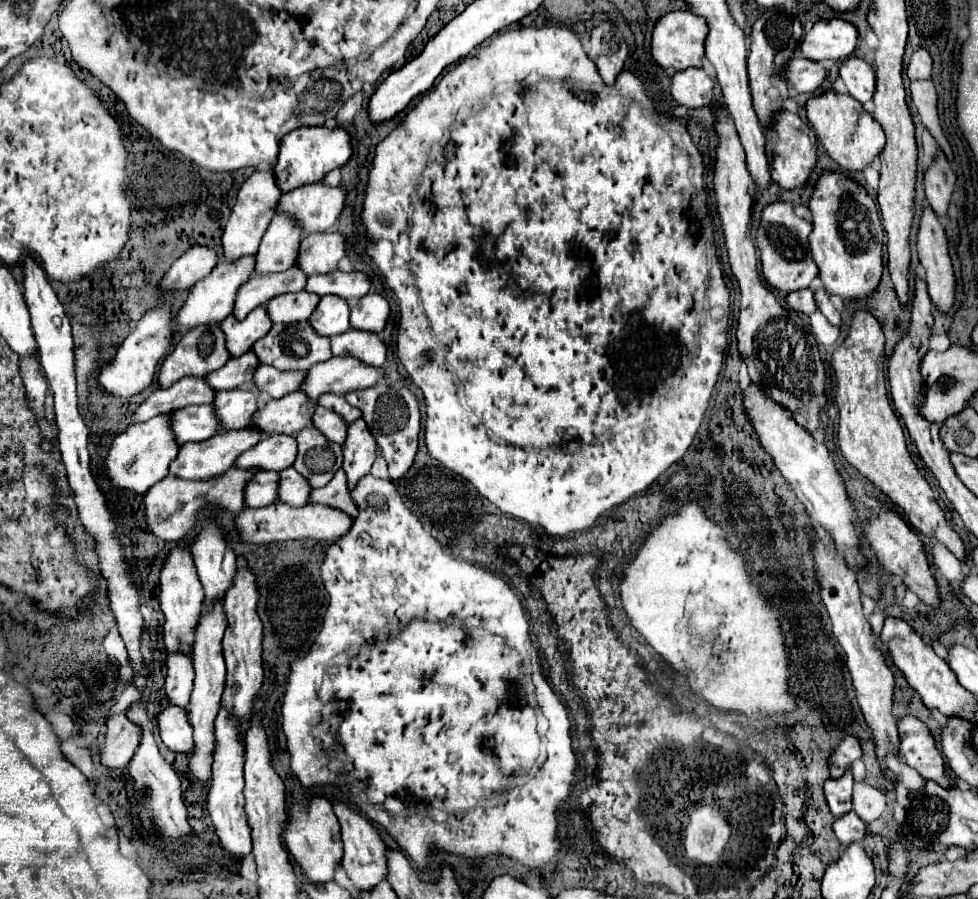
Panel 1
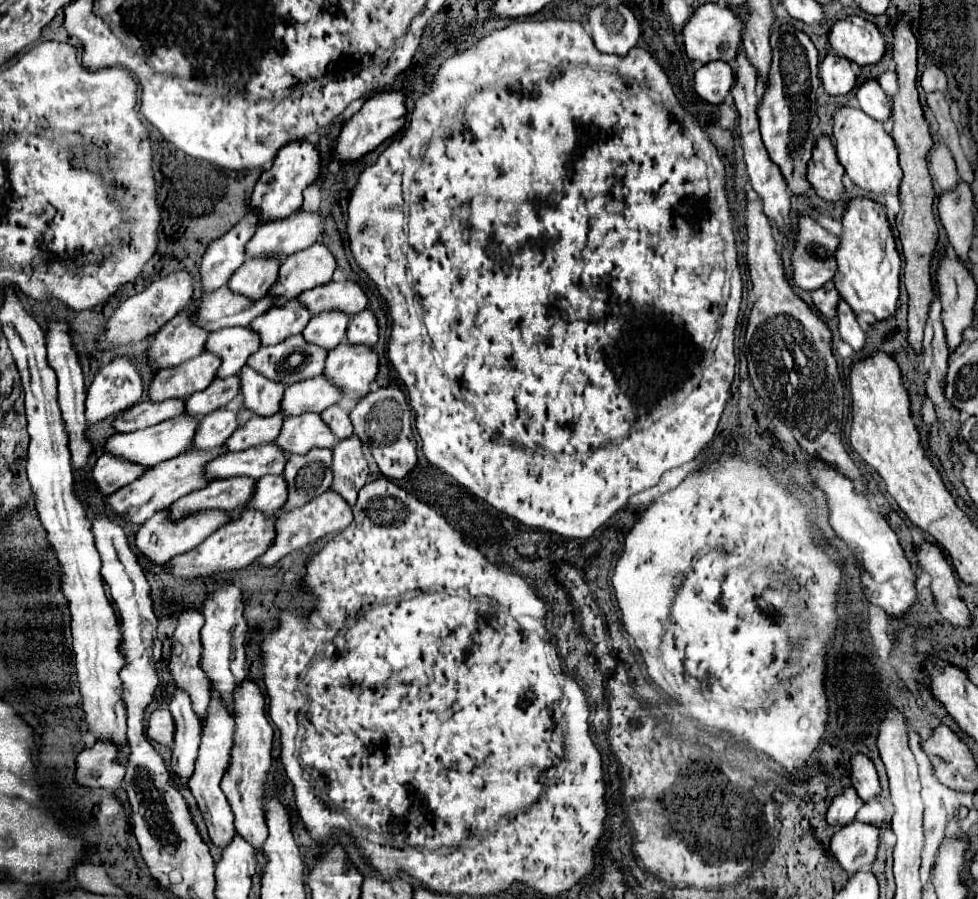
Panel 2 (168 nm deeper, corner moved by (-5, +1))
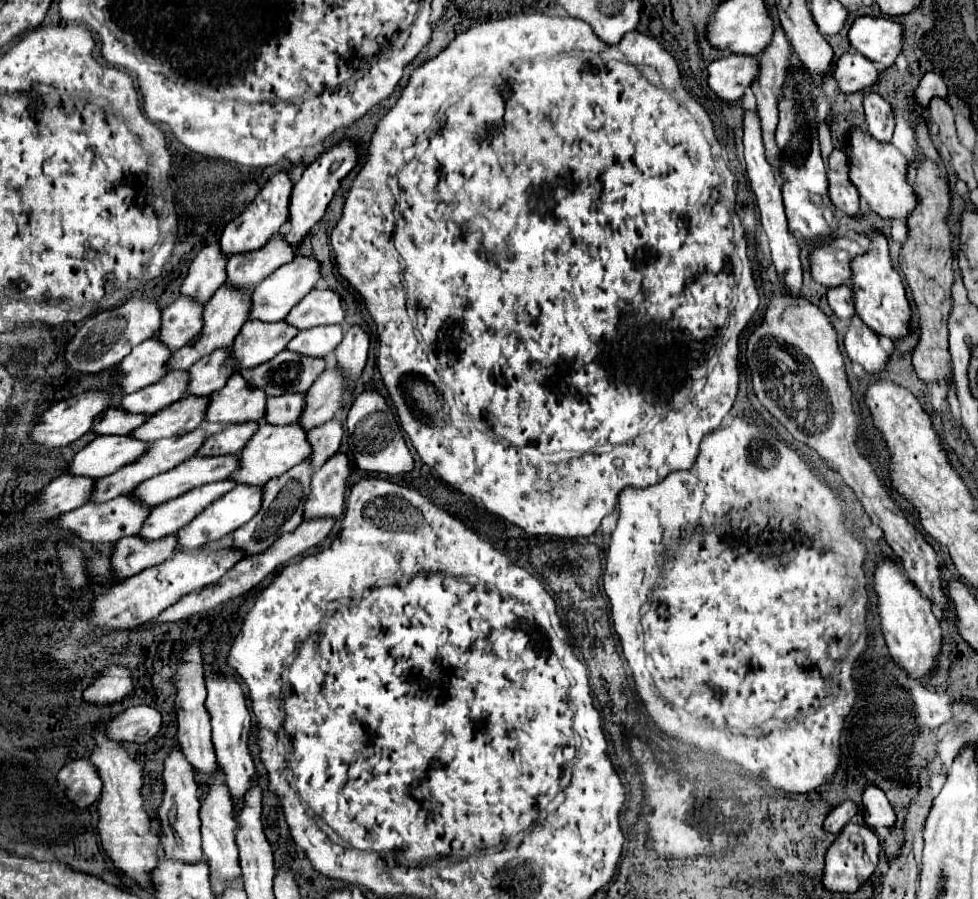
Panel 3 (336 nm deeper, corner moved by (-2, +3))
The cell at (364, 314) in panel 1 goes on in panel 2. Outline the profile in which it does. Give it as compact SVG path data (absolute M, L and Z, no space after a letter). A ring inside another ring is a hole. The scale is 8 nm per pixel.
M365 308L361 314L355 314L353 324L349 320L349 328L347 328L347 342L349 344L361 344L361 346L373 348L377 338L379 338L377 318L369 308Z

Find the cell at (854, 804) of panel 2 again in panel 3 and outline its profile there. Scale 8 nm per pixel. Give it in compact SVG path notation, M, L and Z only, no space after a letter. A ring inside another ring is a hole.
M846 800L846 802L838 804L836 808L832 808L832 812L826 816L824 830L832 832L832 834L838 834L856 814L858 814L858 806L852 800Z

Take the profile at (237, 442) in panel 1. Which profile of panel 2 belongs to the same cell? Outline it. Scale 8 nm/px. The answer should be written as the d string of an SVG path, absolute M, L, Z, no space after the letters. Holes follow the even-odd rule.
M215 448L215 450L189 450L169 462L161 462L149 470L145 470L141 474L141 478L137 478L135 482L127 484L125 488L117 490L115 494L107 496L105 498L105 506L109 506L109 510L113 514L121 514L125 516L129 522L133 524L143 524L147 522L153 514L165 510L167 506L171 506L175 500L179 500L181 496L193 492L193 490L201 490L205 486L205 464L211 460L211 458L217 458L219 454L223 454L225 450Z

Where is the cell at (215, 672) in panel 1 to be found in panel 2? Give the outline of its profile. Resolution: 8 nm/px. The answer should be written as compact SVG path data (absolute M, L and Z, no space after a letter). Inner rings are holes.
M211 698L209 702L209 714L205 718L205 732L201 736L201 748L199 748L199 758L195 764L195 772L189 780L189 788L199 804L199 810L203 812L203 820L207 824L209 838L215 846L225 848L235 834L233 826L233 812L231 806L221 790L221 778L225 774L225 766L229 766L229 750L233 748L233 718L227 714L225 706L221 706L219 698Z

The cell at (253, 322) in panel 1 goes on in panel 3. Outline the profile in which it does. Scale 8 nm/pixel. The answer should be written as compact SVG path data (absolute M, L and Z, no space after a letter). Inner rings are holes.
M218 348L194 364L190 372L190 392L194 396L210 396L220 390L234 372L234 356L230 348Z

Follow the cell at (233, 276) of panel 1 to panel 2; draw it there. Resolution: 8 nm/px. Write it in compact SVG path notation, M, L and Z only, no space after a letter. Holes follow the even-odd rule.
M195 304L169 320L151 340L147 348L147 366L151 368L151 372L179 366L205 350L209 332L191 322L189 314L193 314L193 306Z

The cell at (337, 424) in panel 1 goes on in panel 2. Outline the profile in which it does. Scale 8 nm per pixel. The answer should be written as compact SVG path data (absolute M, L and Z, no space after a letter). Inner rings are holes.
M319 414L285 418L281 434L275 440L285 454L307 454L313 448L333 448L335 442L335 436L329 432L329 426L321 422Z

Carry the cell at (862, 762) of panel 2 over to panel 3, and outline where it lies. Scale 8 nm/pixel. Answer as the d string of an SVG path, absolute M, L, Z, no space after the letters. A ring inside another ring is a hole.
M866 784L864 794L862 794L862 812L864 812L864 822L870 828L890 828L896 820L896 814L884 796L880 788L874 784Z

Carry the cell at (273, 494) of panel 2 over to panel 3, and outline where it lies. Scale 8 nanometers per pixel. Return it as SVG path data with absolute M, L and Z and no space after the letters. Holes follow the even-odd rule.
M238 484L238 486L236 486L232 492L228 492L224 498L216 500L216 502L210 504L204 512L200 512L190 524L186 524L186 528L178 530L178 532L176 532L178 544L180 544L182 548L194 550L194 548L200 548L200 546L208 544L208 542L220 540L222 536L234 532L236 528L240 528L242 524L250 522L250 520L258 514L258 510L260 510L260 506L262 506L262 496L264 496L262 492L264 492L264 486Z

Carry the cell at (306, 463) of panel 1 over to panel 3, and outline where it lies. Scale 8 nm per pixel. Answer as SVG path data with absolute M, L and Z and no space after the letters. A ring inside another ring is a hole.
M304 460L302 464L290 468L288 472L272 478L270 482L266 482L266 494L264 494L264 502L260 512L242 528L238 528L234 532L234 546L244 548L246 556L256 554L266 550L278 536L292 532L304 518L304 504L310 496L310 478L314 474L314 468L310 464L310 460Z

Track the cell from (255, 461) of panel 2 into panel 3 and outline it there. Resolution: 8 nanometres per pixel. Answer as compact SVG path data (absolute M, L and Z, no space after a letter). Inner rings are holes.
M192 456L192 458L188 458L186 462L178 464L176 468L172 468L172 470L160 474L160 476L154 476L154 478L150 478L150 480L146 480L146 482L142 482L140 488L136 490L136 496L138 496L142 502L146 502L148 506L158 506L158 504L162 504L162 502L166 502L166 500L170 500L170 498L176 498L176 496L180 496L180 494L192 490L192 488L204 486L204 484L208 484L208 482L226 480L226 478L230 478L232 472L236 472L236 470L238 470L238 456L214 456L214 458L210 458L210 456Z

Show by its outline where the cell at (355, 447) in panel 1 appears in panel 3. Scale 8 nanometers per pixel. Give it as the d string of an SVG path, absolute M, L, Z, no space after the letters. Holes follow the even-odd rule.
M336 452L332 458L328 458L326 464L312 476L312 492L310 500L306 500L304 518L342 516L350 474L352 462L344 452Z

